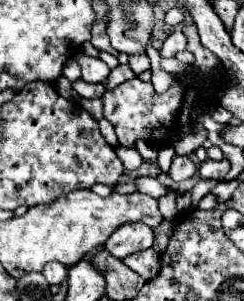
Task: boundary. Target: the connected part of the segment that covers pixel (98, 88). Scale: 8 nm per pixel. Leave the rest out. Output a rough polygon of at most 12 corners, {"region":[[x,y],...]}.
{"region":[[82,79],[72,87],[82,97],[98,99],[106,91],[102,83],[86,83]]}

